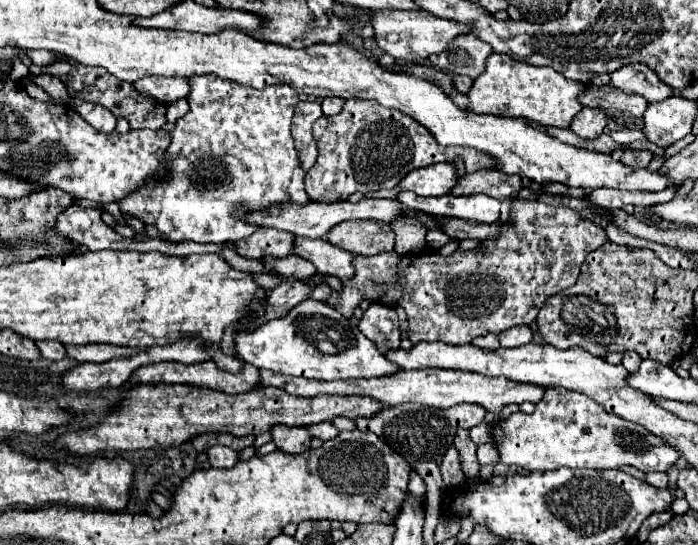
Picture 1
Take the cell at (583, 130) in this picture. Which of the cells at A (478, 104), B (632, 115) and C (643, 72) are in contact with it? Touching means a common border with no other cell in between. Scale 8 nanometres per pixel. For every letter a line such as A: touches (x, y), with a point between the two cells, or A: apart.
A: touches (575, 115)
B: touches (601, 109)
C: apart

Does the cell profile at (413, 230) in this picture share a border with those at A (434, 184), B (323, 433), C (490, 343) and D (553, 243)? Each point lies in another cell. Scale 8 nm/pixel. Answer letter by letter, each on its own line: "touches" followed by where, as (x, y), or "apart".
A: apart
B: apart
C: apart
D: touches (407, 255)

